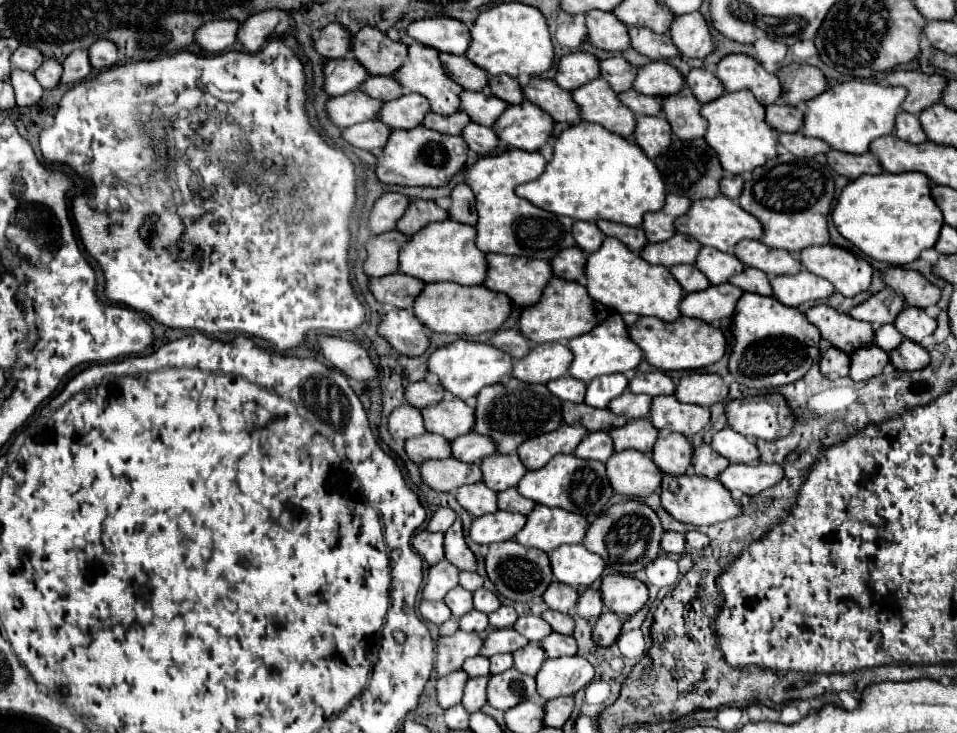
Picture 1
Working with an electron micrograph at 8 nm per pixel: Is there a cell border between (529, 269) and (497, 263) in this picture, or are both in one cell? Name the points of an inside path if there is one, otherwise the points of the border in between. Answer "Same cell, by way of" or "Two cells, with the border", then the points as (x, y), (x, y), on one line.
Same cell, by way of (519, 273)

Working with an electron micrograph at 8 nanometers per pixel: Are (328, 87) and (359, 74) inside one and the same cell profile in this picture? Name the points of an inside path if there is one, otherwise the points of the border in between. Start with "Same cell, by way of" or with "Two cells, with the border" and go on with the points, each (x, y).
Same cell, by way of (344, 85)

